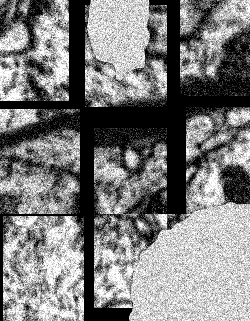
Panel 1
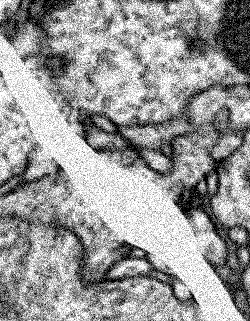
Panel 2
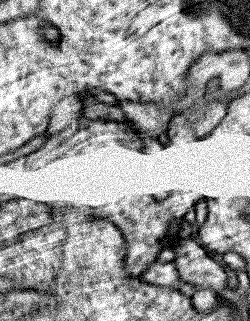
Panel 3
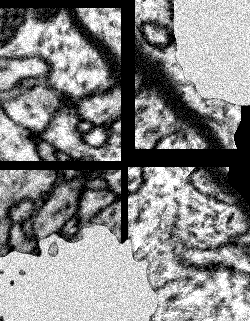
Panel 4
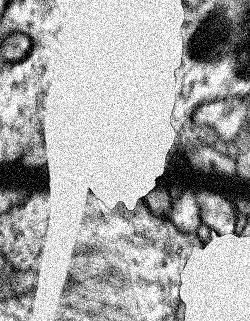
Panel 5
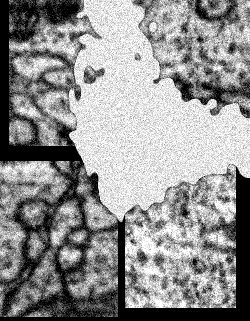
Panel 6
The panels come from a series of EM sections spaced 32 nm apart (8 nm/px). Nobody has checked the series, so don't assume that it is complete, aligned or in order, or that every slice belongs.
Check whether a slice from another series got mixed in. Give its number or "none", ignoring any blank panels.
none

